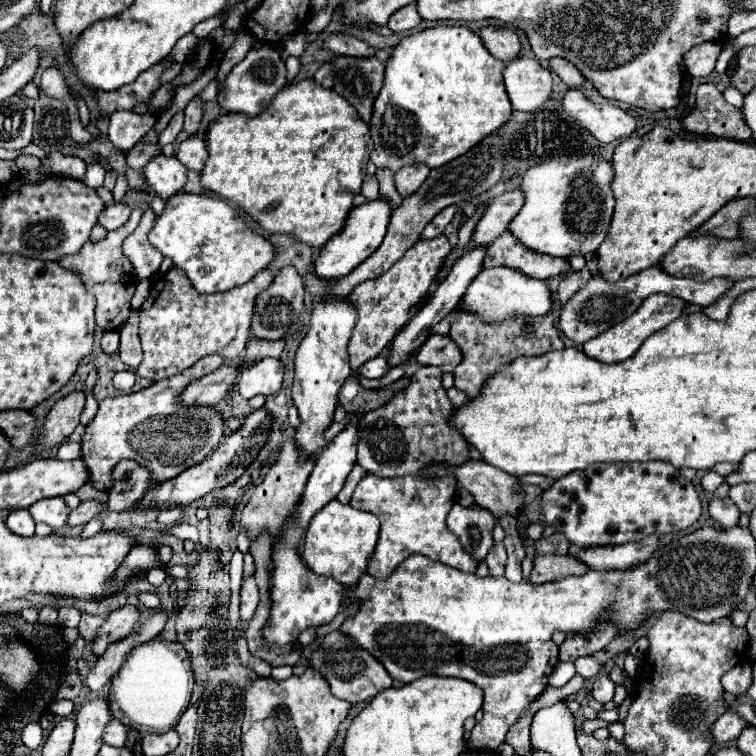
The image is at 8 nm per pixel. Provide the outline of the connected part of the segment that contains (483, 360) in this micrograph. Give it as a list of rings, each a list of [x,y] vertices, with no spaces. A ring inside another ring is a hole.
[[[580,269],[580,271],[572,271],[570,275],[564,275],[558,283],[556,295],[558,301],[552,303],[552,309],[542,315],[542,317],[528,317],[528,315],[512,315],[508,321],[500,321],[500,323],[486,323],[480,319],[478,313],[462,313],[458,309],[450,311],[452,317],[452,327],[450,327],[450,339],[456,341],[456,345],[460,345],[462,351],[462,361],[460,365],[454,369],[454,387],[464,391],[468,397],[476,397],[480,393],[480,385],[492,375],[496,373],[502,365],[510,363],[512,359],[520,357],[520,355],[544,355],[548,351],[558,351],[564,349],[564,339],[556,327],[558,315],[564,307],[564,303],[570,301],[570,297],[588,281],[592,279],[588,269]]]

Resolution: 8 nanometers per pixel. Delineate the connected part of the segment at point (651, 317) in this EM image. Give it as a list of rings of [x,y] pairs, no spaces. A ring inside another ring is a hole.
[[[650,295],[640,307],[636,313],[632,313],[628,319],[616,323],[614,327],[606,329],[604,333],[588,339],[586,343],[582,343],[582,351],[592,357],[592,359],[600,359],[604,363],[620,363],[620,361],[626,361],[630,359],[640,347],[642,343],[656,331],[660,331],[664,325],[672,323],[674,319],[678,319],[680,315],[684,315],[684,309],[688,307],[690,303],[686,301],[680,301],[678,297],[672,297],[672,295]]]

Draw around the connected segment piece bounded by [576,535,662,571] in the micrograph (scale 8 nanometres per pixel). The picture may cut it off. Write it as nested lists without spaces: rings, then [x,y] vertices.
[[[660,535],[646,537],[640,543],[628,543],[620,547],[600,547],[600,549],[584,549],[576,557],[584,563],[590,565],[594,571],[624,571],[624,569],[634,569],[640,563],[648,561],[654,551],[658,549]]]

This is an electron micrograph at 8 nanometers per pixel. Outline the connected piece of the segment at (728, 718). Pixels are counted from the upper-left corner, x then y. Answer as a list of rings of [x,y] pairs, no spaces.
[[[728,709],[718,721],[716,721],[716,727],[712,727],[712,733],[714,733],[714,741],[716,743],[726,743],[730,739],[738,739],[738,735],[742,733],[742,729],[746,727],[748,723],[734,711],[734,709]]]

